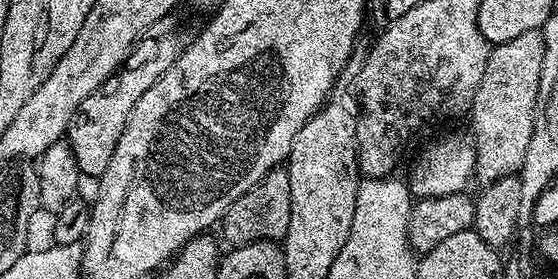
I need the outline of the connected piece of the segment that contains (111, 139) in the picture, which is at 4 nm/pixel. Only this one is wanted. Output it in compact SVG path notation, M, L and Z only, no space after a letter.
M164 33L161 37L145 35L136 42L132 54L124 60L122 68L106 78L98 88L86 99L82 99L82 107L74 115L68 125L66 142L72 149L77 167L85 178L98 179L110 167L110 159L114 155L114 147L118 147L118 139L122 139L122 131L126 127L126 119L154 83L166 71L170 71L172 64L180 58L186 44L186 37L180 33Z

